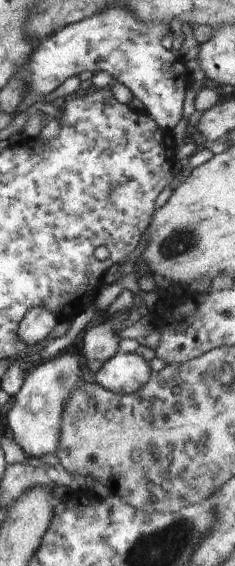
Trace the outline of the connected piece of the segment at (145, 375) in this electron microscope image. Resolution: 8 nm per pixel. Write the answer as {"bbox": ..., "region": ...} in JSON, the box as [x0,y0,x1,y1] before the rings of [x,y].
{"bbox":[92,352,150,394],"region":[[[118,352],[104,362],[92,381],[116,394],[134,394],[150,380],[150,361],[137,353]]]}

